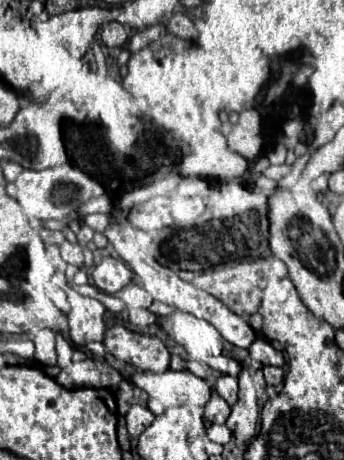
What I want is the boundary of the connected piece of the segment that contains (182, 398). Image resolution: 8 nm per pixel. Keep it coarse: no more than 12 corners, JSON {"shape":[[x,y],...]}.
{"shape":[[186,370],[138,374],[136,386],[164,406],[206,406],[208,380]]}

